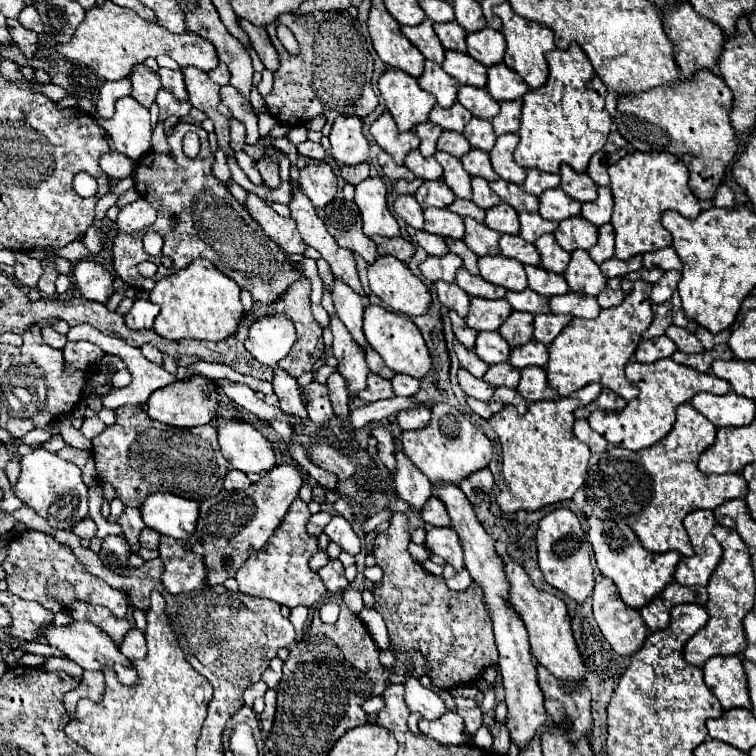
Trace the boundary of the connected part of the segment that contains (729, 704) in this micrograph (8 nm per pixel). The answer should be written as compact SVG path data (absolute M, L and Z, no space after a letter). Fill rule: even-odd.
M713 656L703 666L705 684L721 702L723 710L751 708L747 676L739 656Z

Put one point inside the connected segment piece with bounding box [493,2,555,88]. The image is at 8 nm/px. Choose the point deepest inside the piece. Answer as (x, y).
(527, 41)

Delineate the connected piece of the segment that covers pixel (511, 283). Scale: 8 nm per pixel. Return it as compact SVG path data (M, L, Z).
M481 256L479 270L481 270L481 278L499 284L507 290L519 292L527 288L527 276L519 260L507 256Z

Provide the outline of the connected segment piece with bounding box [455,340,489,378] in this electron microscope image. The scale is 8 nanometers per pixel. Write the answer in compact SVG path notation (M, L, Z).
M455 340L455 354L457 354L461 366L465 370L469 370L475 378L481 378L485 374L485 370L489 368L473 350L467 350L459 340Z

